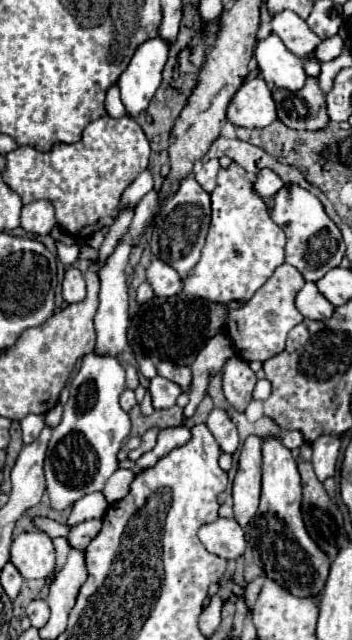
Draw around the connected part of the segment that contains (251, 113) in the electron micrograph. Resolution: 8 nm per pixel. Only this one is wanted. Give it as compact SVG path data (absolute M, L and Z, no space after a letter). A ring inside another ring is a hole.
M263 78L247 80L237 90L227 108L227 120L237 128L265 128L277 120L275 102Z

